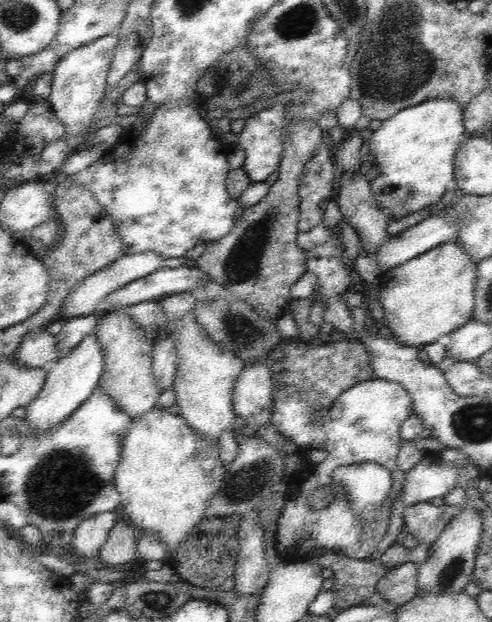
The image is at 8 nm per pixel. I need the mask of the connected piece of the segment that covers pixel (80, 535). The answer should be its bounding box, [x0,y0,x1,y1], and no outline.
[71,511,117,560]

